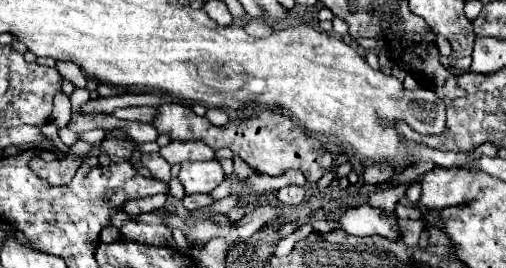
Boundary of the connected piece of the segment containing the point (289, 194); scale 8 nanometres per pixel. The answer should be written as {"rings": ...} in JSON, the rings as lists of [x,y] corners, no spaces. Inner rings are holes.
{"rings":[[[284,186],[276,192],[278,200],[284,202],[284,204],[290,204],[290,206],[296,206],[304,200],[304,186]]]}

